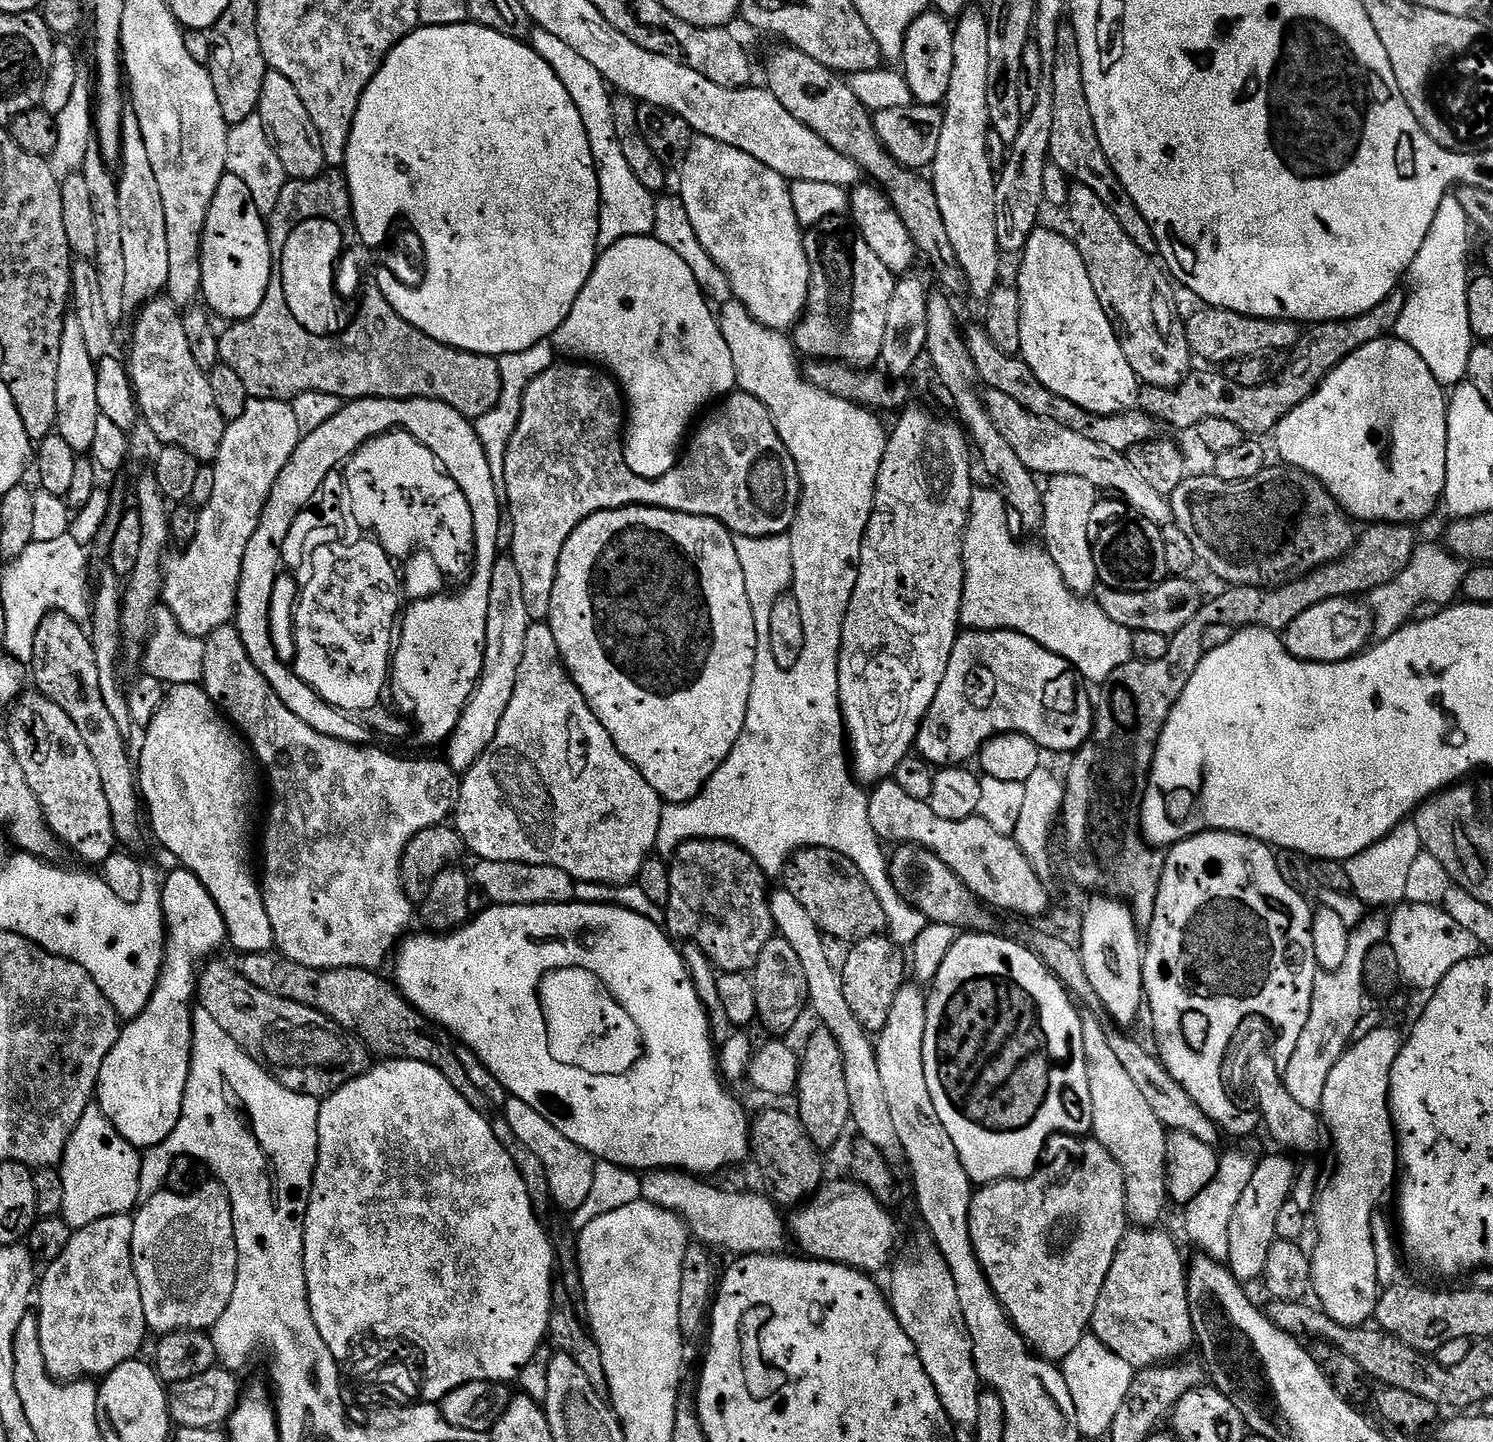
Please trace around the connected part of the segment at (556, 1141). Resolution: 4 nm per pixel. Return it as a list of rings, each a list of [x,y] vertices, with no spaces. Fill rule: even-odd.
[[[508,1098],[503,1101],[502,1107],[506,1122],[510,1122],[510,1130],[514,1130],[518,1139],[530,1146],[530,1150],[538,1154],[542,1166],[546,1166],[546,1178],[550,1178],[550,1194],[555,1207],[567,1214],[576,1212],[590,1194],[597,1161],[586,1150],[582,1150],[582,1146],[570,1142],[570,1138],[566,1138],[566,1134],[562,1134],[554,1122],[542,1118],[534,1106],[526,1106],[526,1102]]]

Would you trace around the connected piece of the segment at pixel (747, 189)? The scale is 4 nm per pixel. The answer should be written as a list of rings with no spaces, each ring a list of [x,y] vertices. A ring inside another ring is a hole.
[[[705,136],[693,139],[692,149],[688,151],[679,172],[678,197],[685,204],[690,225],[702,249],[725,272],[733,297],[743,302],[762,326],[777,330],[795,329],[804,314],[804,307],[808,305],[810,262],[804,249],[804,232],[791,201],[789,181],[770,170],[770,166],[762,166],[758,158],[750,158],[746,150],[726,146],[726,142]]]

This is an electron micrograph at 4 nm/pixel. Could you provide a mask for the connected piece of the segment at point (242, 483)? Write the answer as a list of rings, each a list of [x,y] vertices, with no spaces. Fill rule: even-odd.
[[[249,399],[242,418],[225,427],[222,446],[214,461],[214,494],[210,502],[199,509],[198,530],[183,549],[184,556],[173,551],[163,566],[163,607],[178,618],[178,626],[182,626],[186,634],[207,638],[221,624],[235,621],[246,546],[250,546],[250,538],[254,538],[254,530],[258,530],[268,495],[301,439],[298,421],[287,400]]]

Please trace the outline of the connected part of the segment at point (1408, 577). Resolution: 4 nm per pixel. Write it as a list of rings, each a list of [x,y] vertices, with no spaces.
[[[1421,543],[1404,570],[1390,583],[1367,593],[1366,603],[1372,610],[1377,637],[1392,636],[1417,615],[1424,603],[1448,606],[1461,595],[1469,565],[1447,547]]]

